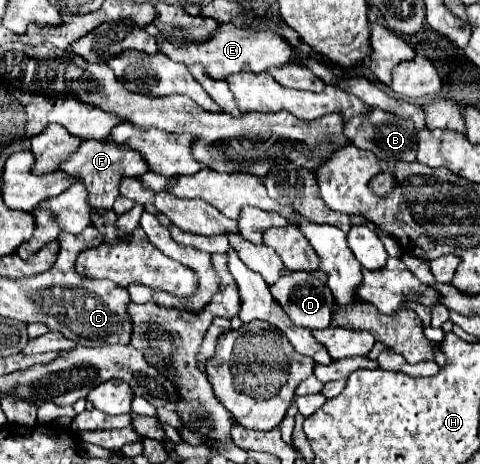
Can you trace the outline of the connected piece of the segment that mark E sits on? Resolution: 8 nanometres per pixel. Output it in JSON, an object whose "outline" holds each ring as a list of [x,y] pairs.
{"outline":[[[222,23],[220,29],[212,35],[212,39],[204,45],[188,45],[188,47],[172,47],[164,35],[158,35],[158,47],[162,53],[166,53],[172,61],[178,63],[202,63],[212,79],[224,79],[232,73],[240,71],[252,71],[252,73],[264,73],[268,69],[280,69],[292,61],[294,47],[274,31],[258,31],[258,29],[240,29],[230,23]]]}

